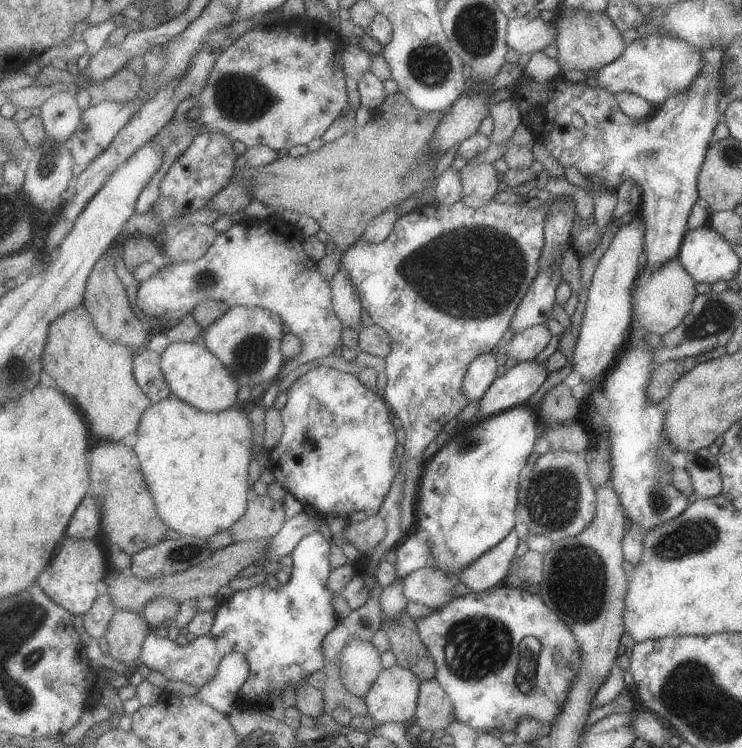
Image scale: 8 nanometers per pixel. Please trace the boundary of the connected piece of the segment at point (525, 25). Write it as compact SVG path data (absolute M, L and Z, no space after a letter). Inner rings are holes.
M526 17L510 19L507 44L524 60L530 54L542 51L545 46L555 44L558 37L558 27L554 21L544 22L541 18Z

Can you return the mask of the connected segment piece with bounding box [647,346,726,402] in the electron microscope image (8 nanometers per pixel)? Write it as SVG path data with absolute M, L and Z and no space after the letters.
M717 346L705 354L697 355L689 358L677 358L675 360L667 360L661 364L655 365L649 386L647 386L647 396L653 402L660 402L663 398L667 398L667 394L671 392L671 386L675 380L679 380L690 368L696 364L711 359L717 359L725 354L724 346Z

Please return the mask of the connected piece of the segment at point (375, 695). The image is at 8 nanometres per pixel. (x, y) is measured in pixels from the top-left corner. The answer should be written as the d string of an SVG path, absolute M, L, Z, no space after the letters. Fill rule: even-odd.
M399 664L383 670L371 694L364 698L376 724L413 723L419 708L422 681L407 667Z

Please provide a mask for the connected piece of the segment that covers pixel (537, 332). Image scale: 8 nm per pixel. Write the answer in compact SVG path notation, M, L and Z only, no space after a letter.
M546 322L533 325L513 336L506 346L507 354L517 362L533 361L533 358L547 346L552 335L546 327Z

